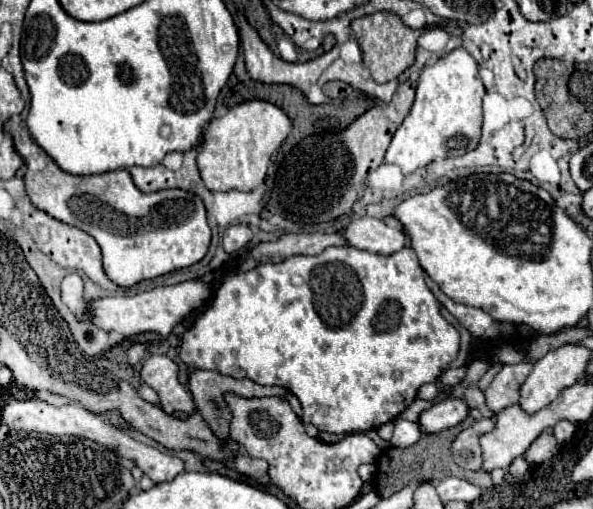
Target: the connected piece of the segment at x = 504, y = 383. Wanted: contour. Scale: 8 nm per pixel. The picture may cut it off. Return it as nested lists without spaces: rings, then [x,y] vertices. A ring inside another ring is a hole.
[[[518,362],[518,364],[504,364],[502,370],[494,376],[490,386],[486,388],[486,404],[500,412],[502,408],[508,408],[510,404],[516,404],[520,398],[520,386],[524,384],[526,376],[532,372],[530,362]]]

